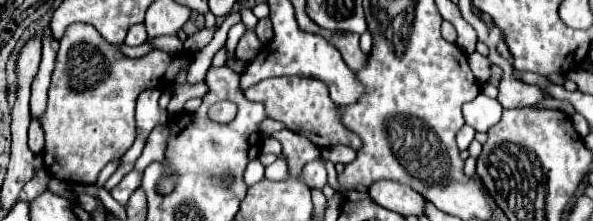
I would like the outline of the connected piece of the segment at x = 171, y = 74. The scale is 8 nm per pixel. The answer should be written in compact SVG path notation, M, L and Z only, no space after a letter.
M74 23L66 29L66 35L60 41L56 67L52 73L52 83L48 89L48 107L42 115L42 129L44 129L44 169L50 177L56 177L68 185L90 185L96 183L100 171L110 163L120 159L134 143L136 139L136 99L144 89L154 87L168 87L174 83L176 75L190 65L192 57L182 53L180 57L174 57L164 51L152 51L150 55L144 55L140 59L128 59L124 57L118 47L106 43L94 27L86 23Z

